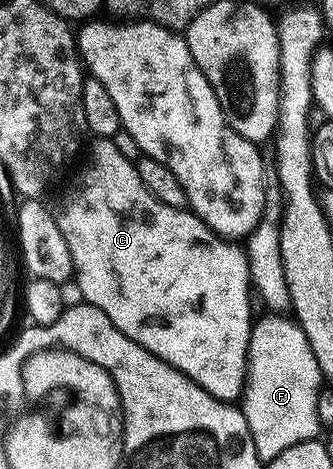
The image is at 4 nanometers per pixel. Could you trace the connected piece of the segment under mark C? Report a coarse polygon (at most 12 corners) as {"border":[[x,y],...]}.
{"border":[[97,137],[55,211],[80,298],[240,400],[246,252]]}

